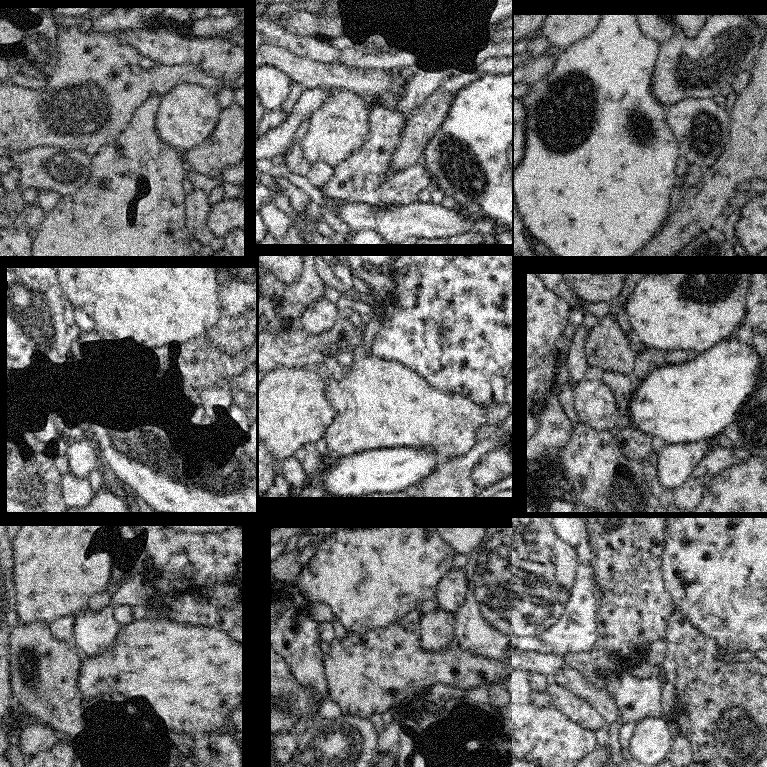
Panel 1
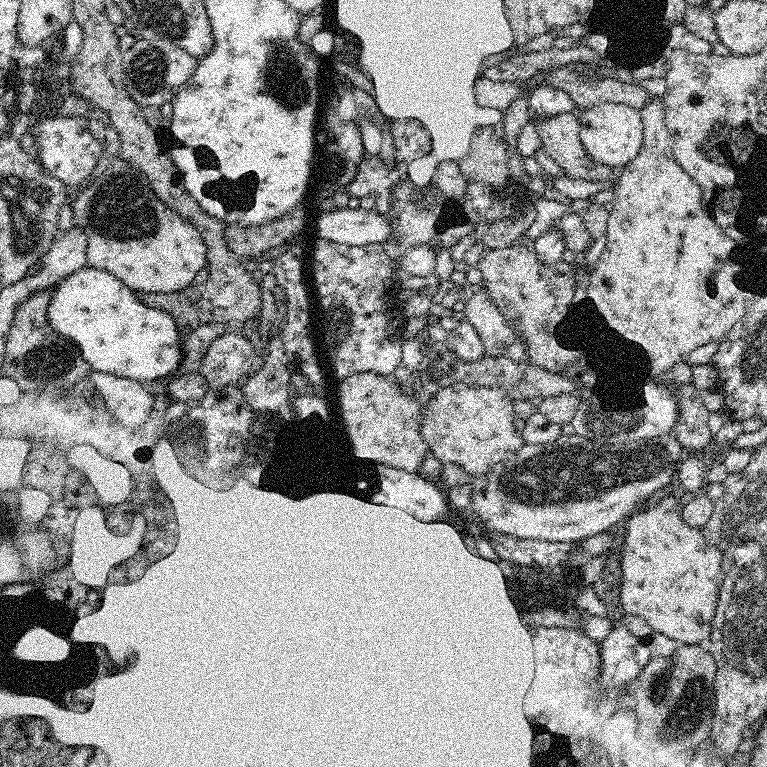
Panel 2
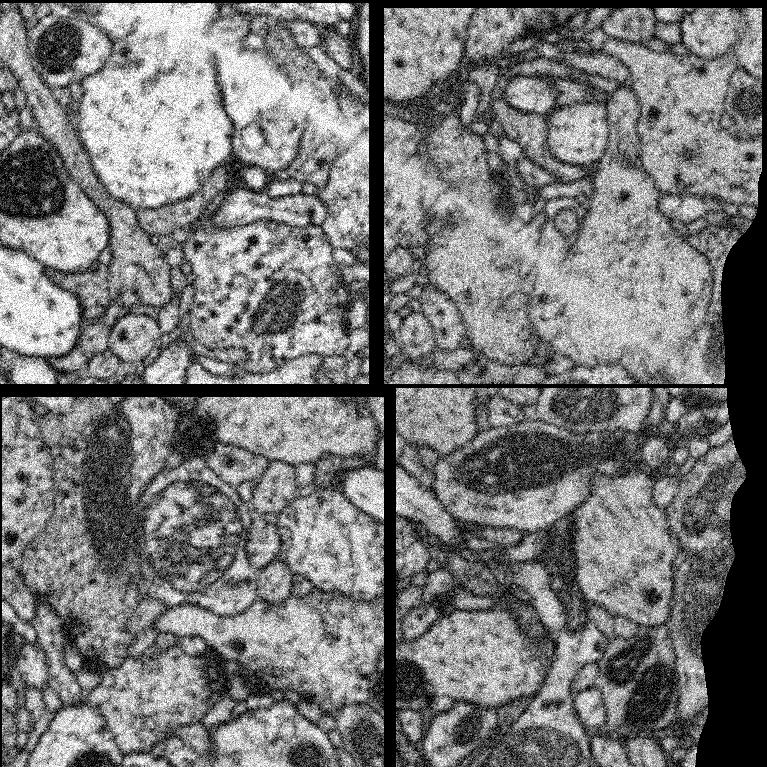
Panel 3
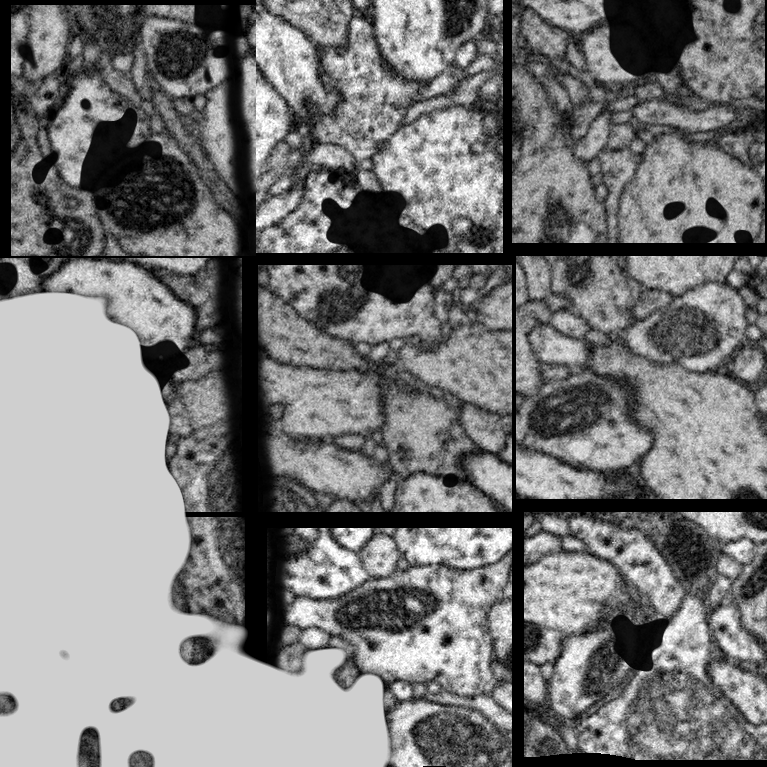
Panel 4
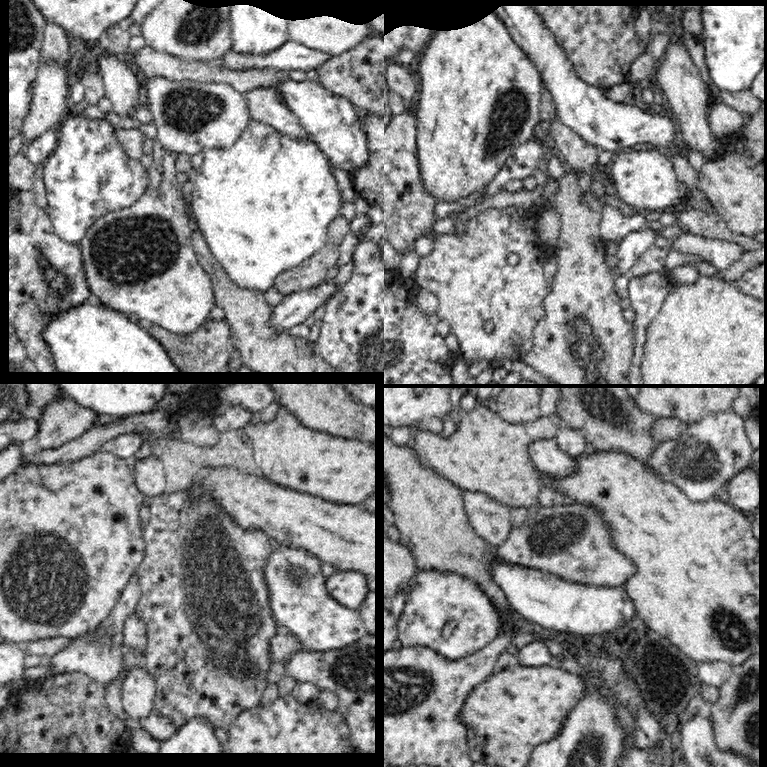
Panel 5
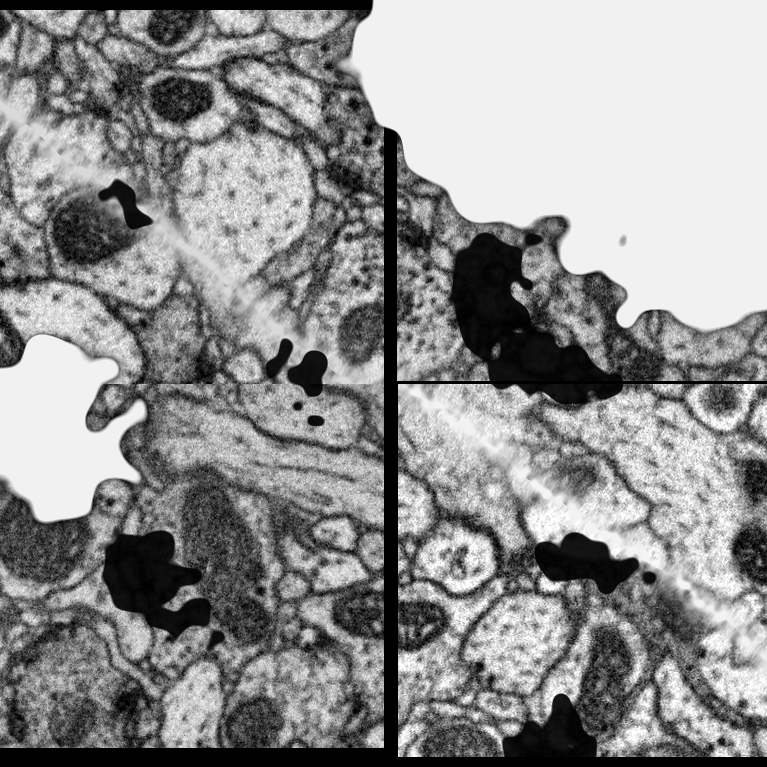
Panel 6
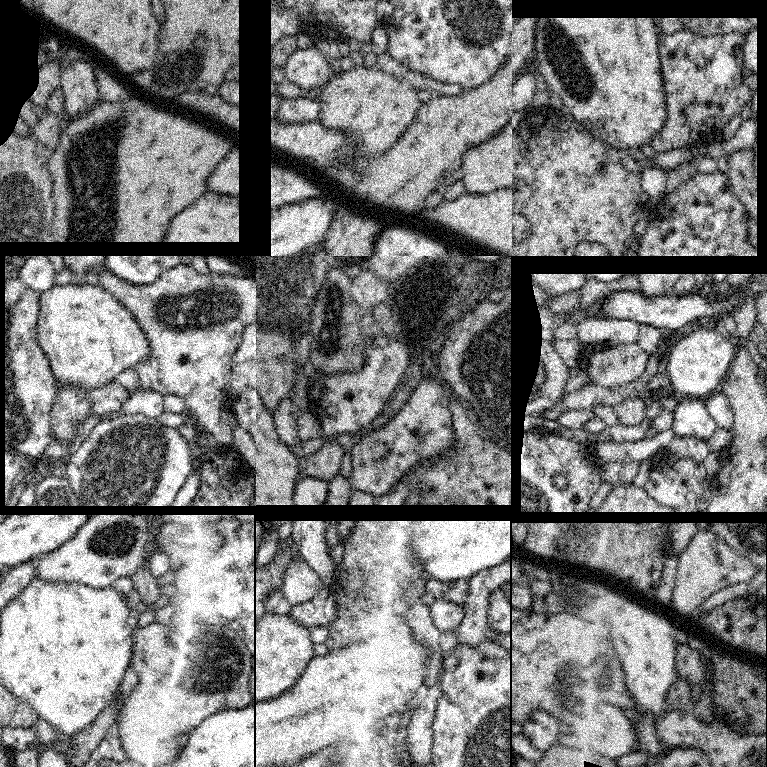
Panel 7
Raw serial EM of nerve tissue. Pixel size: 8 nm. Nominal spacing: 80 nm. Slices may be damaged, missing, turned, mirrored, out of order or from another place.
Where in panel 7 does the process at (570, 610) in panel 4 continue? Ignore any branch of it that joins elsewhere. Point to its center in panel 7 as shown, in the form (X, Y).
(88, 339)

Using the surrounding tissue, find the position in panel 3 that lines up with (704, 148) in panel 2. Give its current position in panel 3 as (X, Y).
(670, 151)

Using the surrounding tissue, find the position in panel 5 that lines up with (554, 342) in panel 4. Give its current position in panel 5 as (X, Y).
(559, 462)

